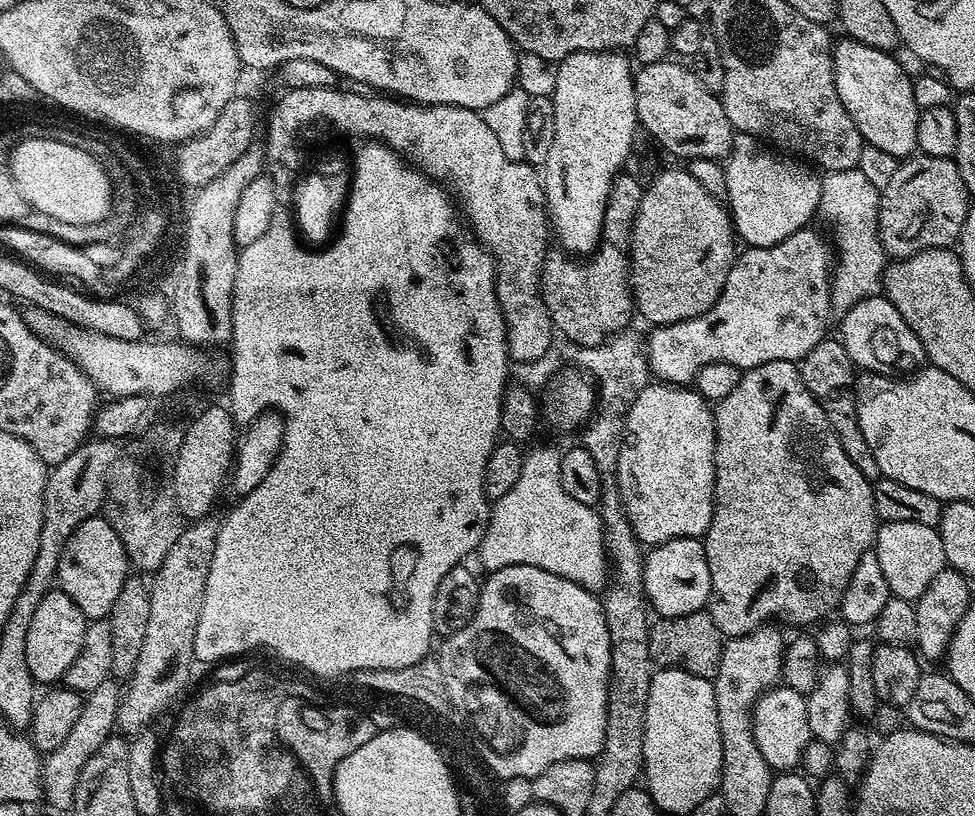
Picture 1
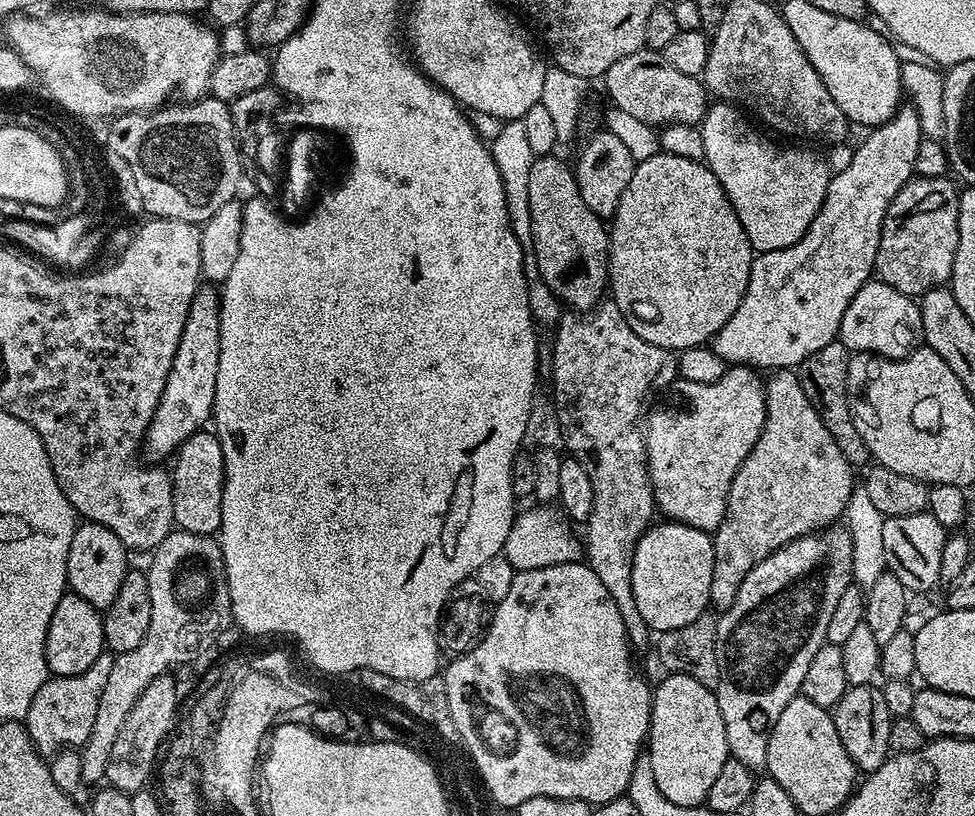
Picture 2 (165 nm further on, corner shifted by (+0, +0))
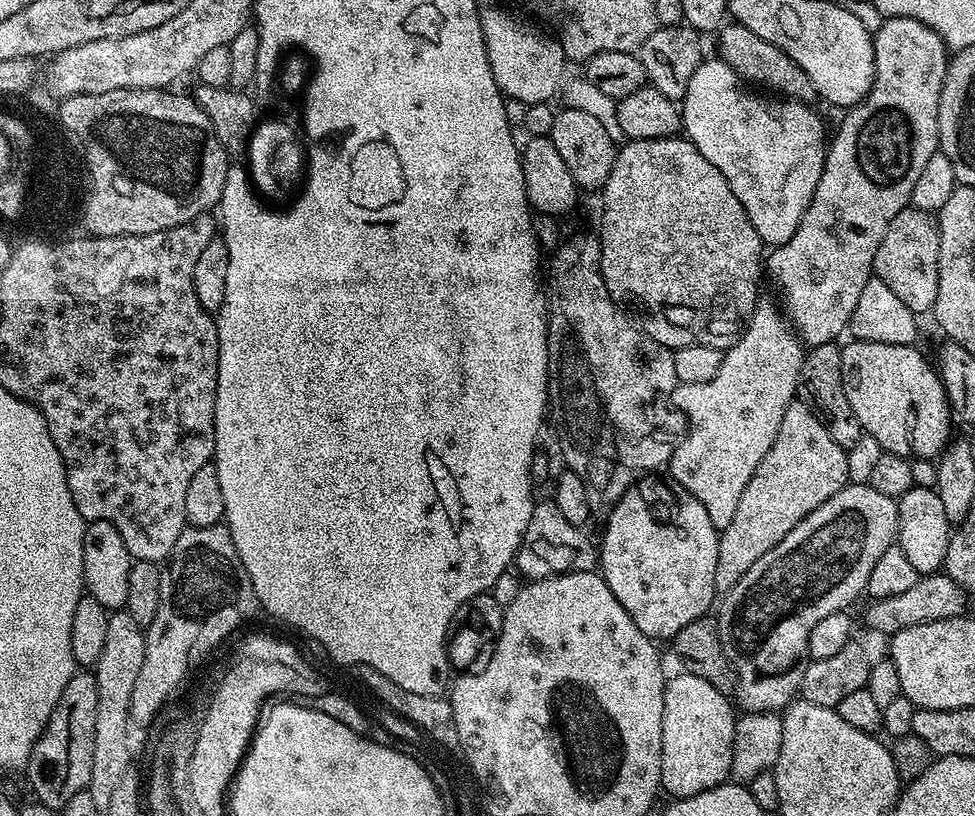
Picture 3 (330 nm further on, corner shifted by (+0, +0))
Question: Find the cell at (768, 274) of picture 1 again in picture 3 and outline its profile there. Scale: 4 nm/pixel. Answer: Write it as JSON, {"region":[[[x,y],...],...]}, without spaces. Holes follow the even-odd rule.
{"region":[[[889,16],[883,21],[881,27],[873,35],[872,45],[874,46],[874,78],[872,89],[866,94],[866,98],[855,108],[847,109],[843,113],[844,121],[840,124],[840,129],[836,132],[836,137],[831,137],[830,143],[826,148],[824,158],[824,173],[822,178],[818,178],[818,190],[814,190],[814,198],[808,207],[808,213],[802,218],[798,230],[794,230],[794,238],[790,242],[775,245],[766,256],[766,276],[772,279],[772,284],[776,287],[776,292],[780,295],[779,303],[786,313],[795,333],[800,337],[805,345],[831,344],[839,341],[840,335],[845,335],[850,314],[854,314],[854,306],[858,303],[858,297],[862,295],[862,286],[873,279],[874,273],[874,254],[878,254],[878,246],[882,246],[882,234],[886,234],[888,223],[898,215],[903,208],[909,207],[914,186],[918,183],[918,178],[922,175],[922,170],[926,162],[938,150],[940,143],[940,131],[938,130],[938,102],[942,94],[942,82],[946,78],[946,70],[950,59],[950,49],[945,44],[942,37],[930,26],[918,22],[914,18],[902,18],[901,16]]]}

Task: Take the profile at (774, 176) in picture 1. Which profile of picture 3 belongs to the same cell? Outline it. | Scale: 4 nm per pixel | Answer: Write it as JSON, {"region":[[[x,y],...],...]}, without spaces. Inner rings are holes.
{"region":[[[705,58],[701,60],[698,70],[694,70],[694,78],[690,78],[690,86],[686,90],[682,101],[682,128],[686,133],[687,139],[691,140],[694,146],[698,146],[702,158],[706,158],[706,162],[710,162],[710,166],[718,166],[722,178],[726,178],[726,182],[730,182],[730,190],[734,190],[734,198],[738,198],[738,202],[742,202],[742,206],[750,218],[750,226],[754,226],[754,230],[758,230],[760,241],[766,246],[785,244],[790,242],[790,238],[794,238],[794,230],[798,230],[802,218],[808,213],[808,207],[814,198],[814,190],[818,190],[818,178],[822,178],[824,173],[824,158],[826,155],[824,124],[820,121],[819,114],[811,108],[813,106],[811,103],[795,98],[772,98],[776,100],[764,101],[762,97],[755,96],[754,93],[747,92],[747,90],[752,91],[745,87],[740,79],[740,75],[724,60],[719,58],[713,58],[713,60]]]}

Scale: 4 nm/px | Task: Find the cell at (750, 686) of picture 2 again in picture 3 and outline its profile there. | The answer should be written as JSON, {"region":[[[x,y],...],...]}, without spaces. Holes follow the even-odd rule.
{"region":[[[847,483],[838,494],[834,494],[834,498],[826,498],[818,510],[806,514],[806,518],[802,518],[802,522],[798,522],[798,526],[794,526],[794,530],[790,530],[774,550],[766,550],[766,554],[762,554],[762,558],[758,558],[758,562],[738,578],[736,585],[723,593],[719,601],[720,616],[715,617],[716,629],[722,650],[736,675],[735,703],[739,707],[741,704],[745,713],[775,713],[797,699],[810,630],[814,630],[822,618],[845,611],[849,607],[847,604],[865,595],[874,562],[897,543],[899,531],[897,497],[882,494],[868,483]]]}

